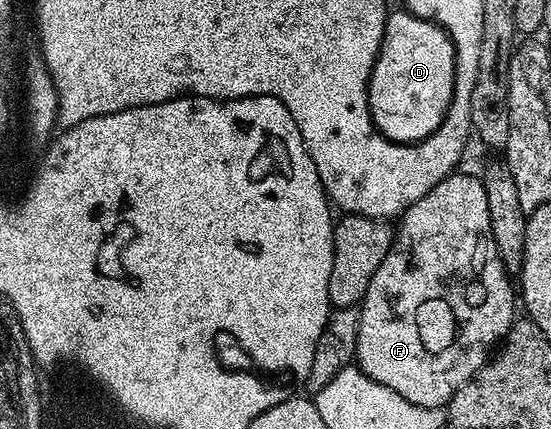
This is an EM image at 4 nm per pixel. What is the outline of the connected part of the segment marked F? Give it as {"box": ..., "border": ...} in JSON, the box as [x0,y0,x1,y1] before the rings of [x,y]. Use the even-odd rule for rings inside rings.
{"box":[354,171,517,409],"border":[[[456,171],[450,177],[445,178],[437,187],[433,187],[417,203],[404,209],[398,218],[397,228],[393,233],[391,250],[389,255],[377,267],[377,275],[369,283],[369,291],[363,296],[361,308],[359,309],[359,330],[357,331],[357,347],[355,348],[354,364],[359,366],[359,370],[369,379],[389,387],[389,391],[397,391],[401,399],[409,399],[417,407],[429,407],[438,409],[446,406],[460,387],[467,384],[482,365],[487,364],[492,356],[493,350],[507,336],[511,330],[512,321],[516,320],[515,305],[517,309],[517,293],[513,288],[512,278],[507,269],[501,263],[497,243],[493,243],[493,227],[489,223],[489,202],[485,200],[485,187],[478,176],[470,177],[464,171]]]}

